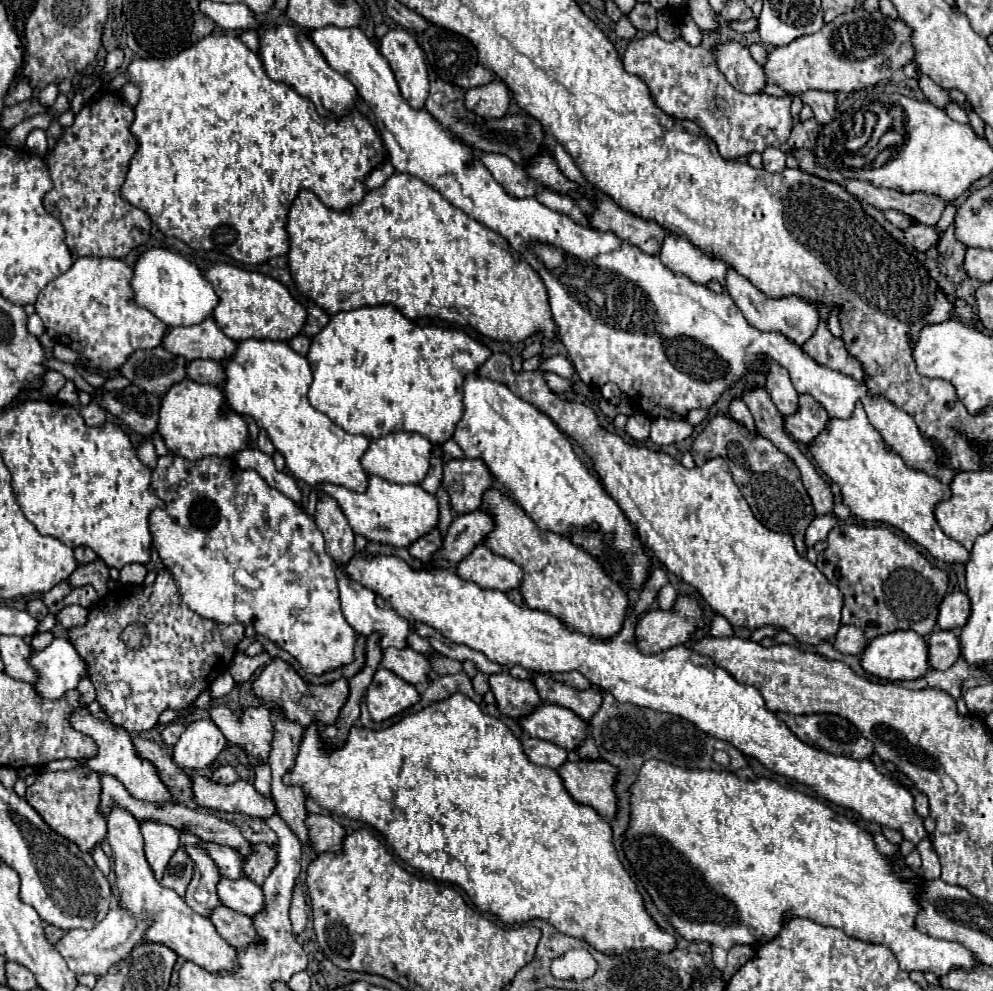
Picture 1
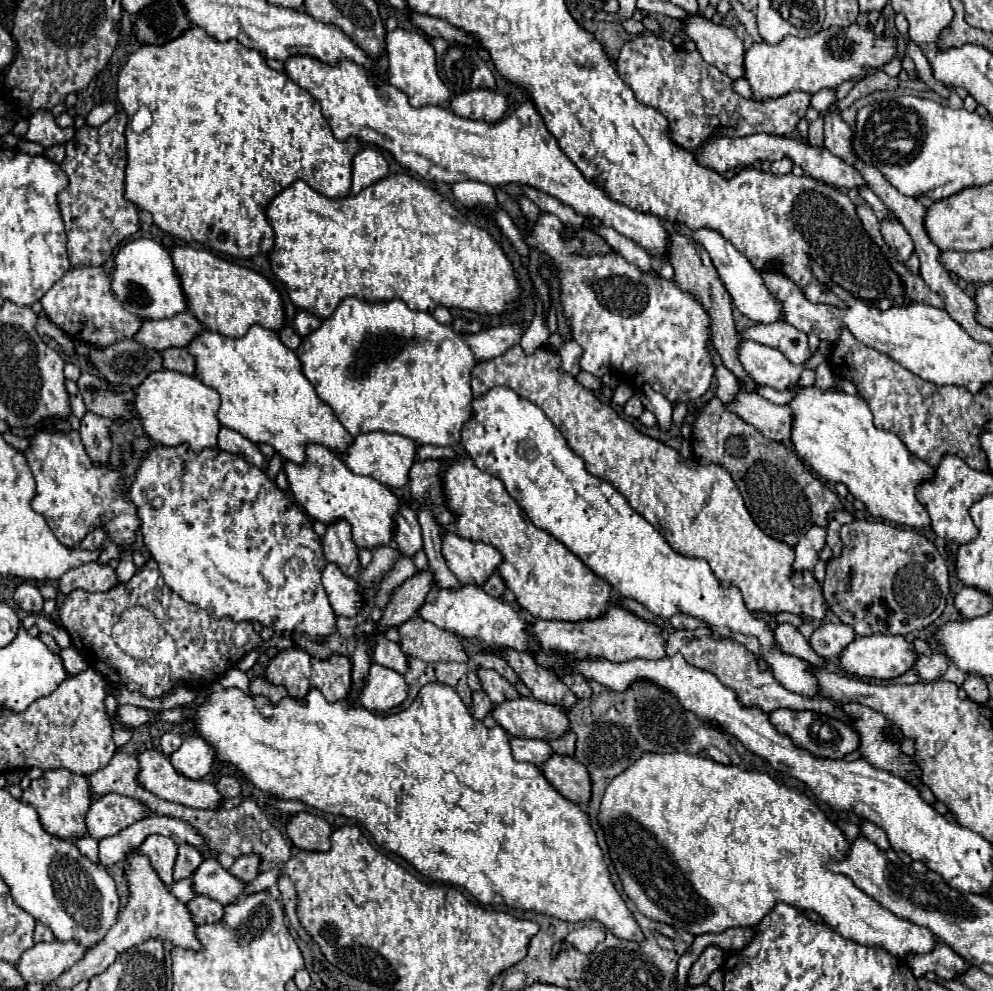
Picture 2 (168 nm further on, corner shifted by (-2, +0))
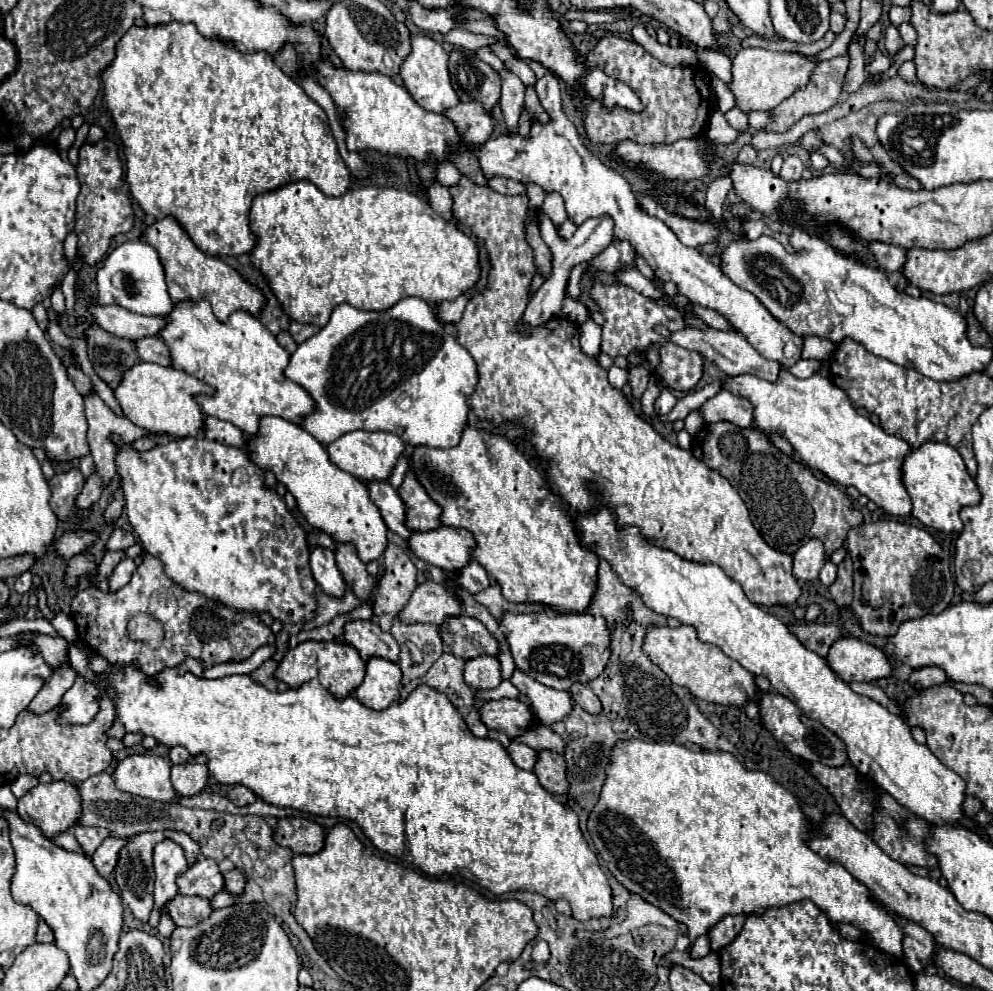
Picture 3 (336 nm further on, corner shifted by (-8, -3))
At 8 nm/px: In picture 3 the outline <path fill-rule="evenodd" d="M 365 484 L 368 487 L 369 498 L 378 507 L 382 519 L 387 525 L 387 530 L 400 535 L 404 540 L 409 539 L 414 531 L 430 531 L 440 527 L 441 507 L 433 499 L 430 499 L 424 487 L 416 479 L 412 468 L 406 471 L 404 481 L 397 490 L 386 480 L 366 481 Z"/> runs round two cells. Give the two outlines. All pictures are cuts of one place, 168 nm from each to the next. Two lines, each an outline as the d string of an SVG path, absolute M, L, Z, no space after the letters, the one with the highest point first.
M412 468L406 471L397 493L404 502L405 524L410 531L430 531L440 527L441 507L430 499L424 487L416 479Z
M366 481L369 498L378 507L387 530L400 535L404 540L409 539L412 531L406 527L406 510L404 502L398 495L397 490L387 481Z

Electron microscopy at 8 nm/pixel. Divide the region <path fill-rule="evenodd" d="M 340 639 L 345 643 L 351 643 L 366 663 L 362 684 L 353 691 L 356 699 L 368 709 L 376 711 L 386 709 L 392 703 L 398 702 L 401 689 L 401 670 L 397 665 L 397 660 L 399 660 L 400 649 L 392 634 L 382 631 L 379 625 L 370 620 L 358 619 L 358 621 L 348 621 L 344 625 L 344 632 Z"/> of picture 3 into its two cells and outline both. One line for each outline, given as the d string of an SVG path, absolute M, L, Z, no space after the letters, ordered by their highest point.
M370 620L348 621L340 639L351 643L363 661L368 661L371 657L382 657L394 663L399 660L398 642L390 632L382 631L379 625Z
M371 657L365 663L362 684L353 691L356 699L368 709L376 711L398 702L401 689L400 666L382 657Z

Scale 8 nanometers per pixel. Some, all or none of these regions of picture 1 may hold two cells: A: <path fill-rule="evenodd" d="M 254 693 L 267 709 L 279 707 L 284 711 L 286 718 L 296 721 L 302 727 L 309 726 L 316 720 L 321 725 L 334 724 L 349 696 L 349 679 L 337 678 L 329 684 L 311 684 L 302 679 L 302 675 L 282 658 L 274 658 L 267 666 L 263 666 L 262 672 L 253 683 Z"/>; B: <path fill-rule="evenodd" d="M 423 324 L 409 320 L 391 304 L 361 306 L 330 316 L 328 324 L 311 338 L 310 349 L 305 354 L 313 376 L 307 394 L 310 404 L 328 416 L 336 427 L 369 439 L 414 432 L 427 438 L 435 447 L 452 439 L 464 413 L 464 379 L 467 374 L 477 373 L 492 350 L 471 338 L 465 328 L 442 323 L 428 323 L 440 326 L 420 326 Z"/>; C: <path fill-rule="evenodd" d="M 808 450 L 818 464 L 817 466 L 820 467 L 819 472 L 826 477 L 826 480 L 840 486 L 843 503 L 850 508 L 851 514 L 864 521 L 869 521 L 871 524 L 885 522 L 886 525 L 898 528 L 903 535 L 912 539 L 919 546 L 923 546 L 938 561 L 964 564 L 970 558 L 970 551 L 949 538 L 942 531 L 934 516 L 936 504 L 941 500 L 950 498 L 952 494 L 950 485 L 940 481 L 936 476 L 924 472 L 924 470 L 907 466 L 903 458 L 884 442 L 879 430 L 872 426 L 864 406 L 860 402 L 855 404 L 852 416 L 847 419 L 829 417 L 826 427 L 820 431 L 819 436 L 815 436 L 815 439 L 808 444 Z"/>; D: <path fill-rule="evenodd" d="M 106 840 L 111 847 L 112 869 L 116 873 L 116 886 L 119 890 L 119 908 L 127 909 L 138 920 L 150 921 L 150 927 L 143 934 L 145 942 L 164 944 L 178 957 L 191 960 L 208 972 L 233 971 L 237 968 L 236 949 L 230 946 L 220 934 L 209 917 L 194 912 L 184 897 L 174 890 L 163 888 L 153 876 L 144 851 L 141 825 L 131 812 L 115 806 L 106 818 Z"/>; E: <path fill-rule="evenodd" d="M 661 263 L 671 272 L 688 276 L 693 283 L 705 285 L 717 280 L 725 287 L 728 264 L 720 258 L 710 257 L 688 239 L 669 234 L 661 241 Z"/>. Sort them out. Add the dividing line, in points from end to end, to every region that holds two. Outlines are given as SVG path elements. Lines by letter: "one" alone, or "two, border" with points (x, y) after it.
A: one
B: one
C: one
D: one
E: one

